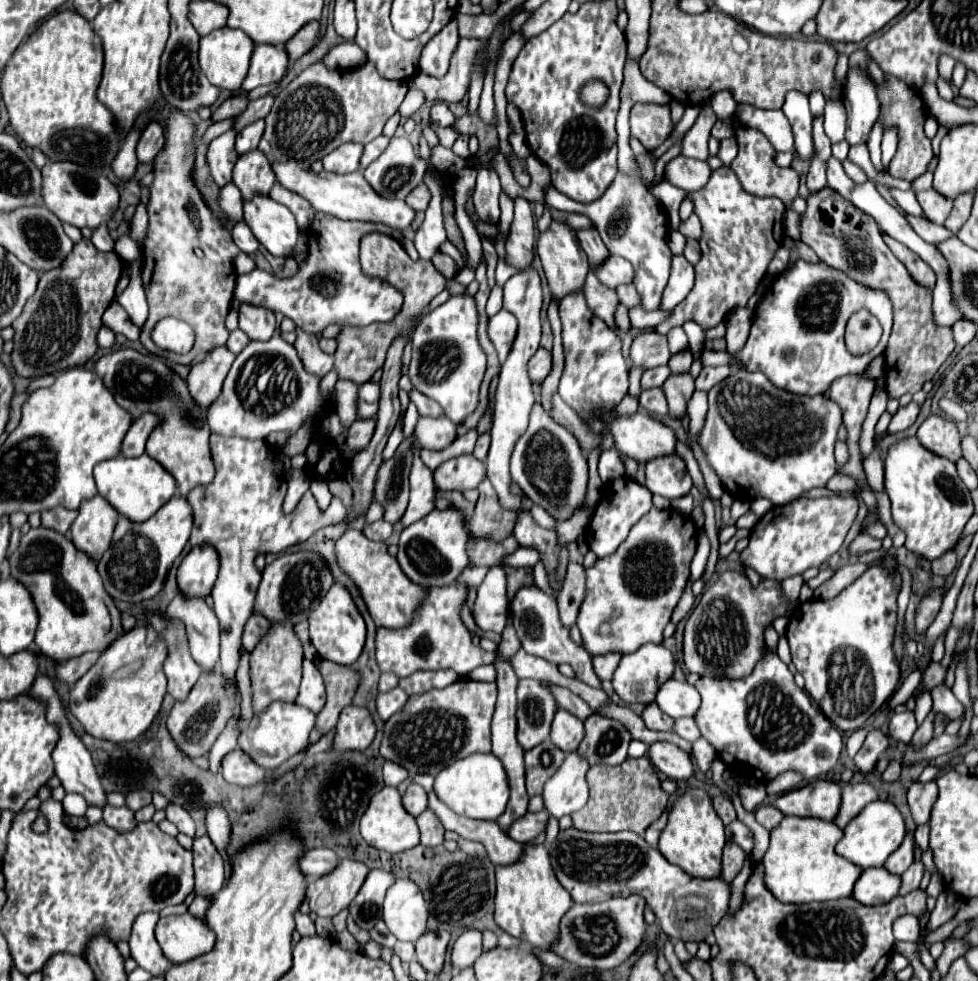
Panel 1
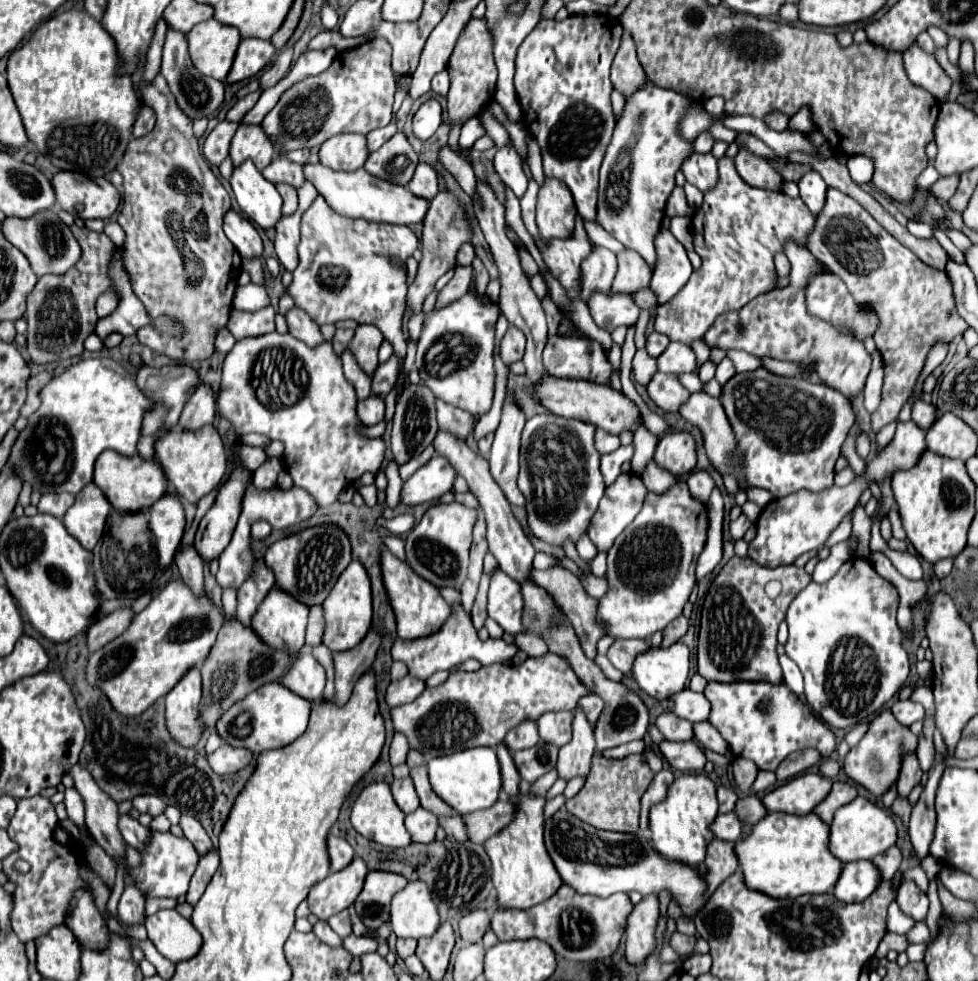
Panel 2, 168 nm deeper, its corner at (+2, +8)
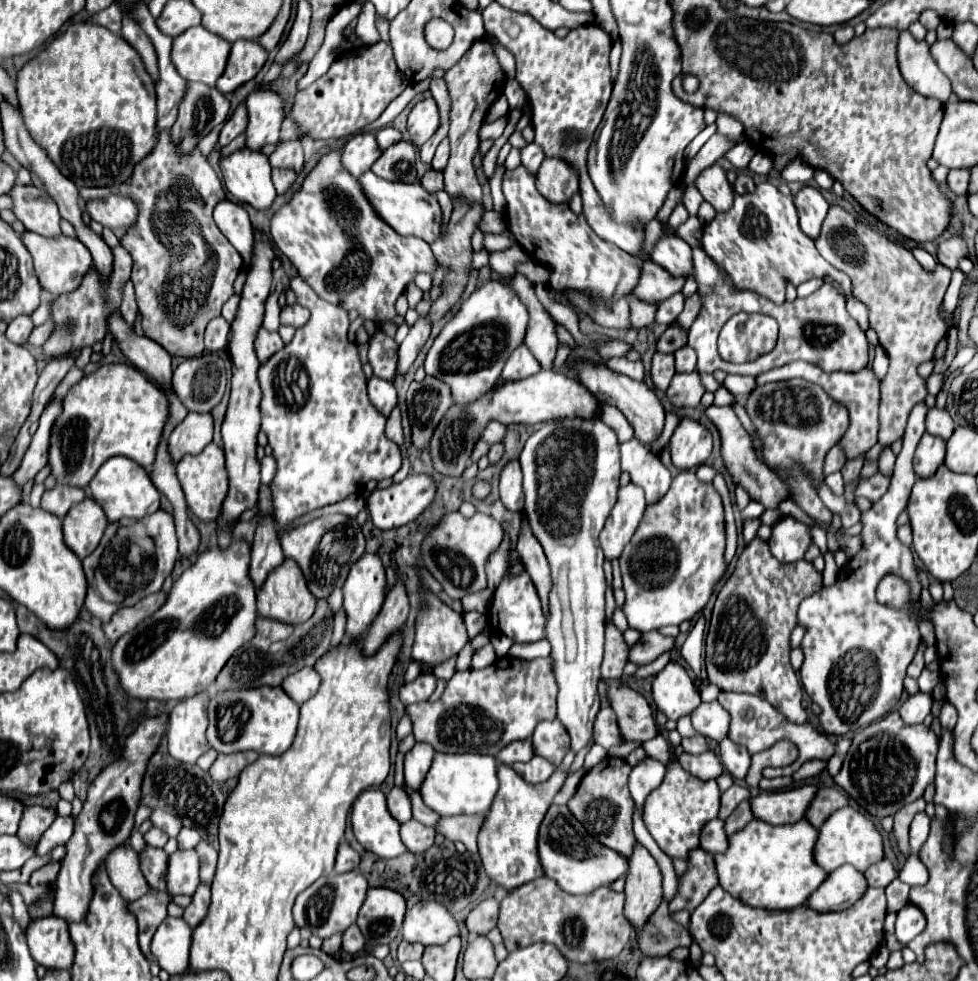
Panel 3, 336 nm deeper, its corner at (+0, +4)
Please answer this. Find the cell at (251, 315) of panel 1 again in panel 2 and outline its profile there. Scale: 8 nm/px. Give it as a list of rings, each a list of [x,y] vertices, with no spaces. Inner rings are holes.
[[[264,307],[260,311],[232,311],[228,329],[236,339],[256,337],[274,331],[274,307]]]

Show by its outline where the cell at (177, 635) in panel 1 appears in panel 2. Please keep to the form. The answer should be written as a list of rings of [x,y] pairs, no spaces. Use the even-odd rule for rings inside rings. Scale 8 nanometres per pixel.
[[[190,667],[166,695],[166,723],[170,735],[184,747],[194,747],[204,729],[202,723],[196,721],[200,695],[200,671],[196,667]]]

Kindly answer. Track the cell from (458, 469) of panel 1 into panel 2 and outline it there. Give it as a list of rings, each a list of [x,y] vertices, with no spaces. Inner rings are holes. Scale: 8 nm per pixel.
[[[432,457],[424,467],[420,467],[402,487],[402,503],[418,505],[428,503],[444,493],[452,491],[456,479],[456,471],[452,469],[446,457]]]

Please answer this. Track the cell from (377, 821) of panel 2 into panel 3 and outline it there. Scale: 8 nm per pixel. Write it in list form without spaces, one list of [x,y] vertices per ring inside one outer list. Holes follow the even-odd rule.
[[[366,789],[358,795],[352,807],[350,823],[354,837],[366,851],[382,859],[406,853],[400,839],[400,823],[390,819],[390,813],[386,811],[386,797],[380,789]]]

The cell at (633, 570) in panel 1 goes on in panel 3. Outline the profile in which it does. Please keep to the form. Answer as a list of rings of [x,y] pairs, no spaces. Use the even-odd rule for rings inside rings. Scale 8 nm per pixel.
[[[694,469],[682,471],[672,479],[670,491],[660,503],[646,509],[634,539],[620,557],[626,591],[622,611],[628,625],[646,633],[692,619],[706,607],[716,583],[728,569],[724,549],[724,507],[718,491],[712,483],[700,481]]]

